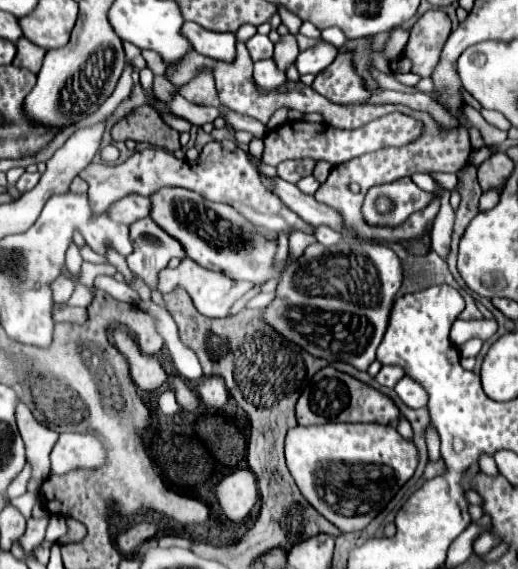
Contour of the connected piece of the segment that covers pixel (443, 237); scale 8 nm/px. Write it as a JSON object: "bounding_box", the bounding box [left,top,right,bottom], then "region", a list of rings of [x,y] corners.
{"bounding_box":[431,190,455,260],"region":[[[445,190],[441,196],[441,210],[439,210],[439,214],[433,222],[433,230],[431,230],[431,246],[443,260],[447,260],[447,256],[449,256],[453,224],[455,224],[455,212],[449,204],[449,190]]]}

